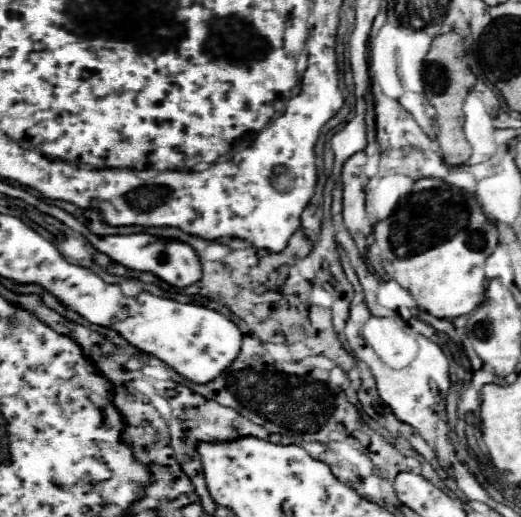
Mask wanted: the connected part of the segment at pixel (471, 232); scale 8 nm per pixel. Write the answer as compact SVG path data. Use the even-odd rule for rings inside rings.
M419 179L419 181L415 181L413 191L399 201L399 205L395 207L395 211L393 211L385 221L379 221L379 223L375 225L373 235L375 235L375 243L377 243L379 249L381 249L383 269L387 271L387 275L389 275L391 279L395 279L401 287L405 287L405 289L413 295L413 299L417 301L417 307L419 307L419 309L423 309L423 311L431 313L433 317L439 317L439 319L455 319L455 317L459 317L459 315L469 315L469 313L473 313L473 309L477 309L477 305L481 305L481 301L485 299L485 273L483 273L483 265L485 265L487 257L489 257L489 255L495 251L495 247L497 247L497 227L483 215L481 205L477 203L477 199L475 199L473 195L469 195L469 193L457 189L457 187L451 187L451 185L447 185L445 181L441 181L441 179Z

